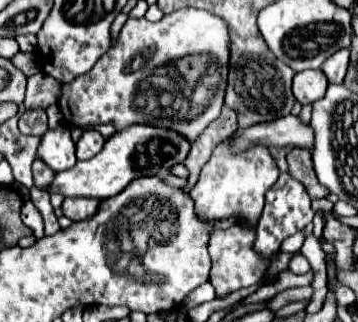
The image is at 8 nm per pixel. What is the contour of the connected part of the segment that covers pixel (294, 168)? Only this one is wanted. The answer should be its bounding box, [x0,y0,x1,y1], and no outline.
[287,147,329,199]

